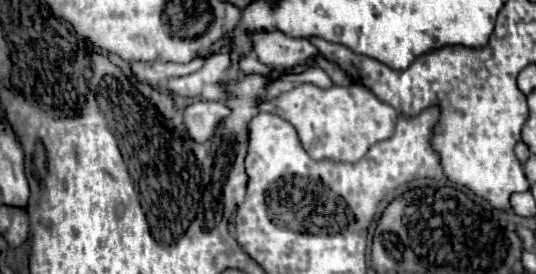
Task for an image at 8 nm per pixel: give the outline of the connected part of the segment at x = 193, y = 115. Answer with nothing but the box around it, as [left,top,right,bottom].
[184,102,228,142]

